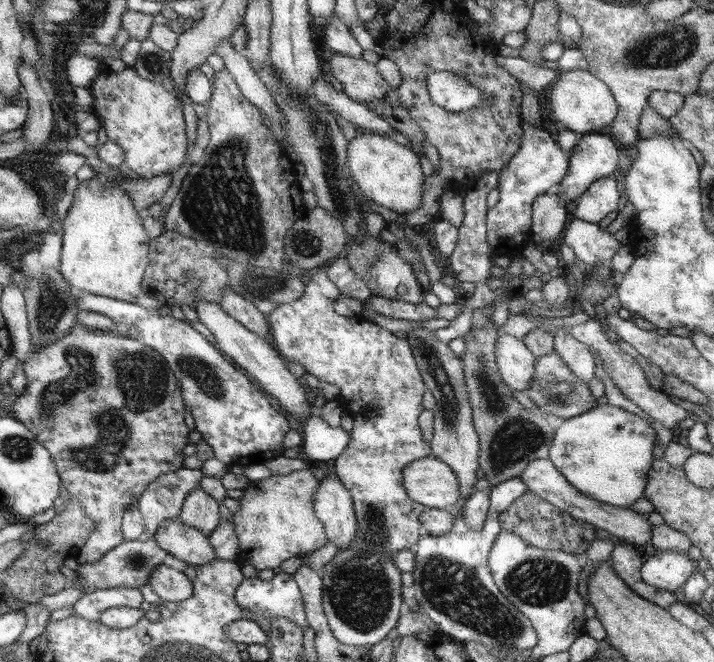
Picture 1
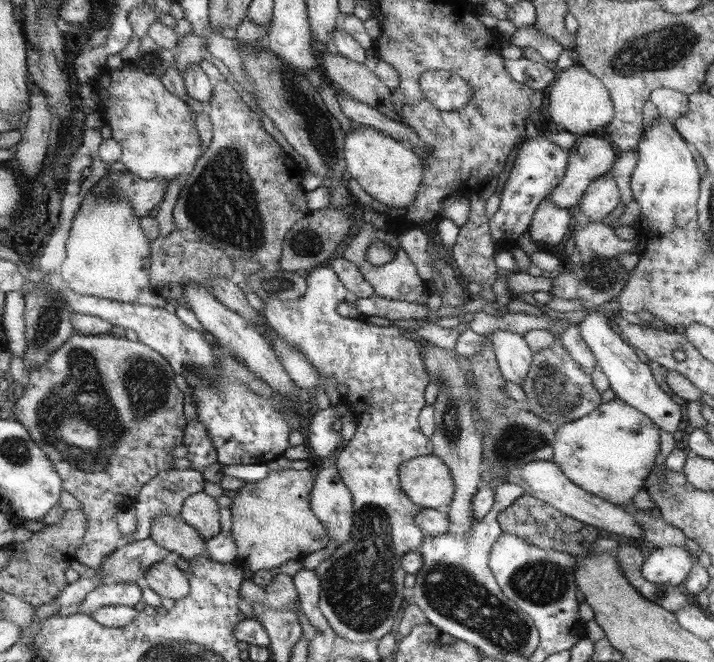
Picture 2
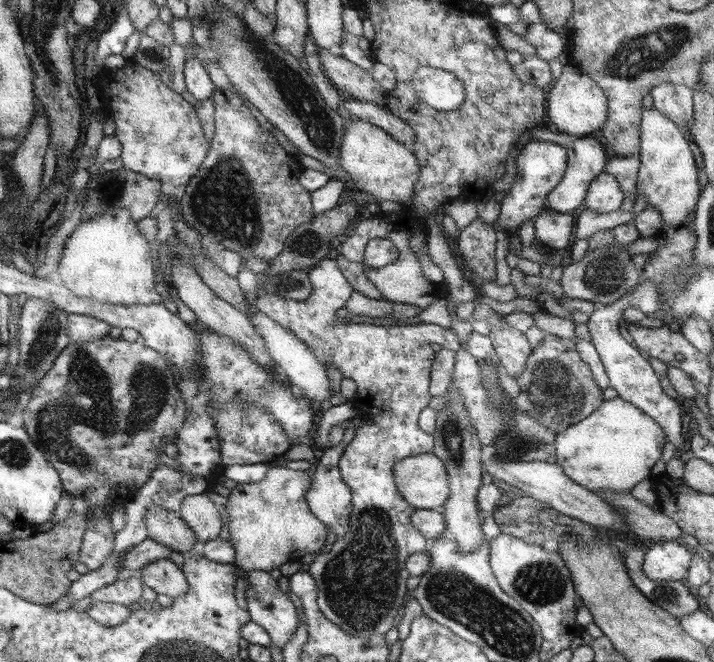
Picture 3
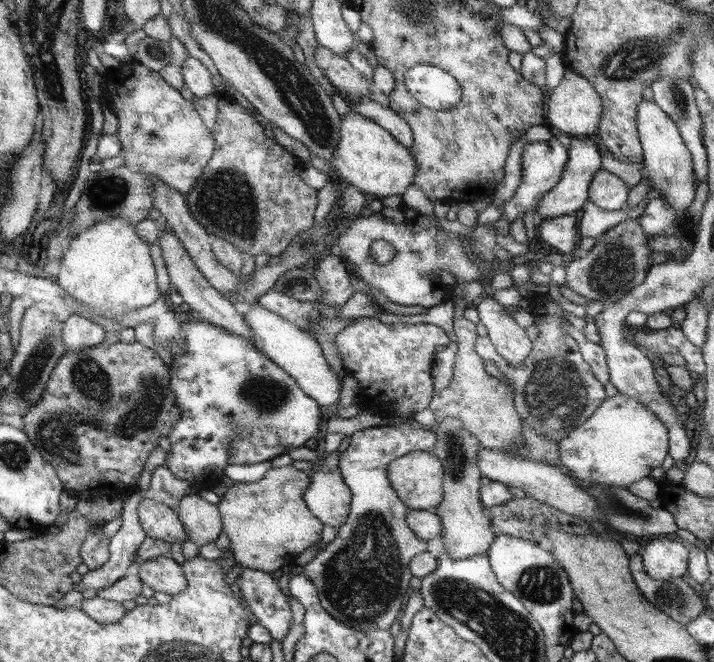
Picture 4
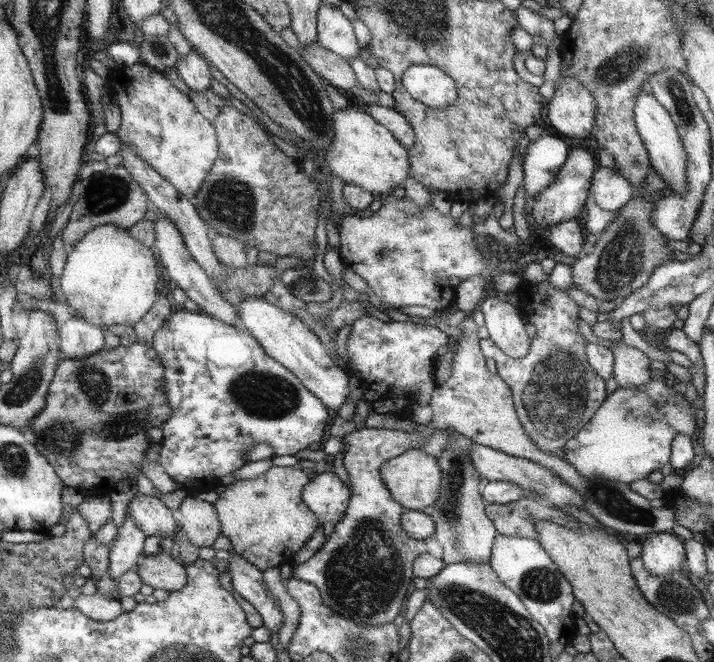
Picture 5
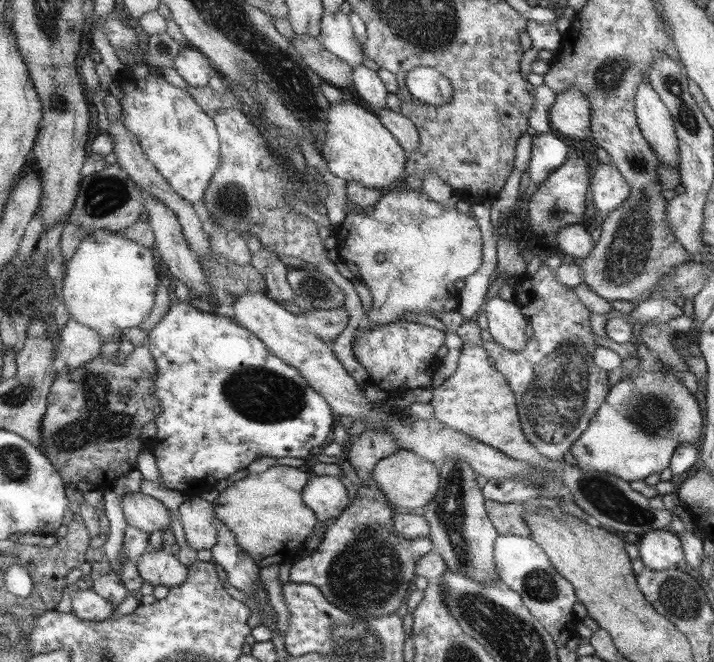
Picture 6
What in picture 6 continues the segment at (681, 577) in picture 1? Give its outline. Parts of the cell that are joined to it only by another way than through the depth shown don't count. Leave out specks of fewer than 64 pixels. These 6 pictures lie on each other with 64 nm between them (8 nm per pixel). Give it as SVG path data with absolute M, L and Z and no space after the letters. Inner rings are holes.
M651 530L639 540L639 562L649 570L669 570L683 566L683 552L677 534Z

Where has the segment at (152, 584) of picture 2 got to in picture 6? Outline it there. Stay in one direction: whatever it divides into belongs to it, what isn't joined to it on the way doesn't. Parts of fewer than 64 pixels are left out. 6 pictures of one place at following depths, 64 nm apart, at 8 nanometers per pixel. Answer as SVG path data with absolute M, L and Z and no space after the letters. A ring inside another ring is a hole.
M147 546L147 550L135 560L135 566L139 576L153 586L175 588L189 578L189 570L179 564L179 558L169 550L153 550Z

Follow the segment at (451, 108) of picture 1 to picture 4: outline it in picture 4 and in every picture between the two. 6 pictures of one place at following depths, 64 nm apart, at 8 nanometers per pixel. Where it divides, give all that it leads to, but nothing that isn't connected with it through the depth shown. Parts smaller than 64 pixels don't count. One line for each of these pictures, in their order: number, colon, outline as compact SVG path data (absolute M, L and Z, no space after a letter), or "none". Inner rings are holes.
2: M425 70L417 78L417 86L431 106L443 112L461 110L471 96L471 88L465 80L445 70Z
3: M419 66L409 80L417 98L439 112L451 112L465 100L463 84L449 72Z
4: M417 64L407 68L403 84L411 92L411 98L431 110L451 110L461 100L461 88L443 70L435 66Z

